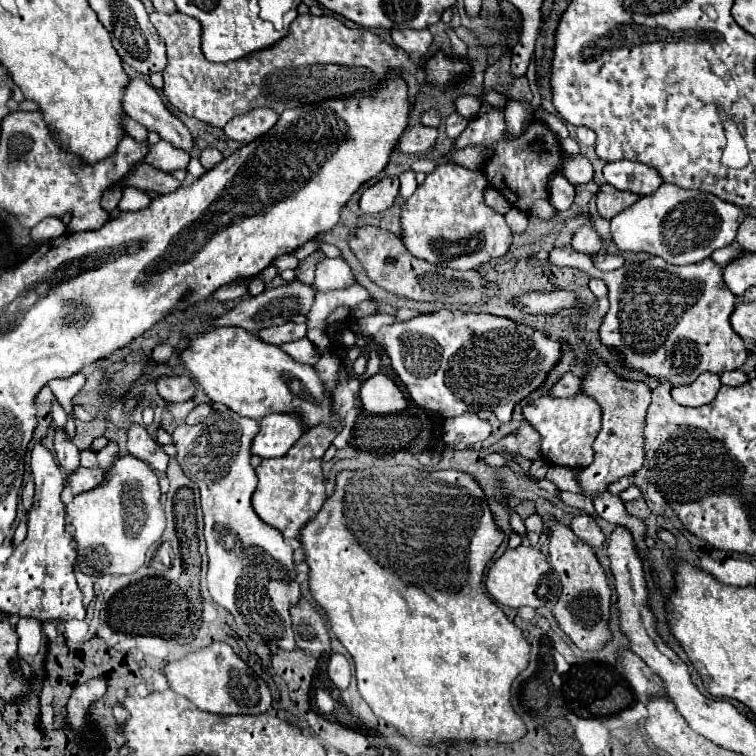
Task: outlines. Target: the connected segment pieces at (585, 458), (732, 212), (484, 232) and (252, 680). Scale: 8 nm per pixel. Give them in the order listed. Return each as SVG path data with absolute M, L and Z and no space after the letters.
M576 393L568 399L554 399L554 397L540 397L538 401L532 401L522 407L524 419L542 435L542 459L548 465L560 465L564 461L570 461L572 465L564 465L570 469L582 469L590 465L594 459L592 441L594 435L598 435L600 429L600 405L592 401L584 393Z
M662 183L652 195L640 197L630 209L618 213L610 221L612 241L620 251L658 255L672 265L688 265L710 257L712 251L730 245L736 239L744 211L712 193L682 189L672 183Z
M452 161L430 171L426 181L402 205L402 239L410 253L460 271L502 257L512 243L512 231L504 217L484 203L482 191L486 187L482 173L458 167Z
M212 643L196 653L172 661L166 665L164 675L170 689L188 697L198 709L208 713L266 713L272 705L272 693L262 677L256 677L254 671L234 653L228 643Z

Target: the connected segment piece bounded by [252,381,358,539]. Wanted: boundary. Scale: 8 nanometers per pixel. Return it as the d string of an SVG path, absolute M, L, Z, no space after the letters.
M342 381L342 385L336 387L334 391L334 409L336 409L334 415L342 419L338 429L326 427L324 423L312 427L298 439L298 443L294 445L294 449L290 449L290 453L278 459L262 459L262 463L256 467L258 487L252 495L254 511L264 523L276 527L284 537L298 539L300 529L320 511L326 499L324 477L322 477L322 455L332 443L332 439L346 427L346 415L356 405L356 397L358 395L348 387L348 383Z

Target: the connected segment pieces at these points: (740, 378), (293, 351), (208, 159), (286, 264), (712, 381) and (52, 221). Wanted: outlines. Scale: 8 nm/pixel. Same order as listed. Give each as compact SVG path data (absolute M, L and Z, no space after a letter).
M740 369L722 373L722 383L724 383L724 385L732 385L732 387L736 387L736 385L742 385L742 383L746 383L746 381L748 381L748 377L746 377L746 373L742 373Z
M304 337L304 339L298 339L294 343L284 343L282 345L282 351L288 353L294 361L298 363L304 363L304 365L316 365L318 361L318 351L314 349L314 345Z
M210 147L210 149L204 149L202 153L200 153L200 163L206 167L206 169L212 169L212 167L216 167L218 163L223 160L223 155L218 149L214 149L214 147Z
M282 255L277 257L273 261L273 265L277 268L279 272L284 271L286 269L296 269L299 265L299 261L293 255Z
M702 373L694 383L672 387L672 397L680 405L688 407L700 407L710 403L720 389L720 375L714 373Z
M48 217L48 219L40 221L40 223L32 229L32 239L34 239L36 243L44 243L44 241L48 241L48 239L60 237L64 231L66 231L66 229L64 229L64 223L62 223L60 219Z

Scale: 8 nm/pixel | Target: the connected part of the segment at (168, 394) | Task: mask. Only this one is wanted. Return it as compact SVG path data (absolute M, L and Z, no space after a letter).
M188 375L158 377L158 393L166 401L188 401L194 397L194 385Z

